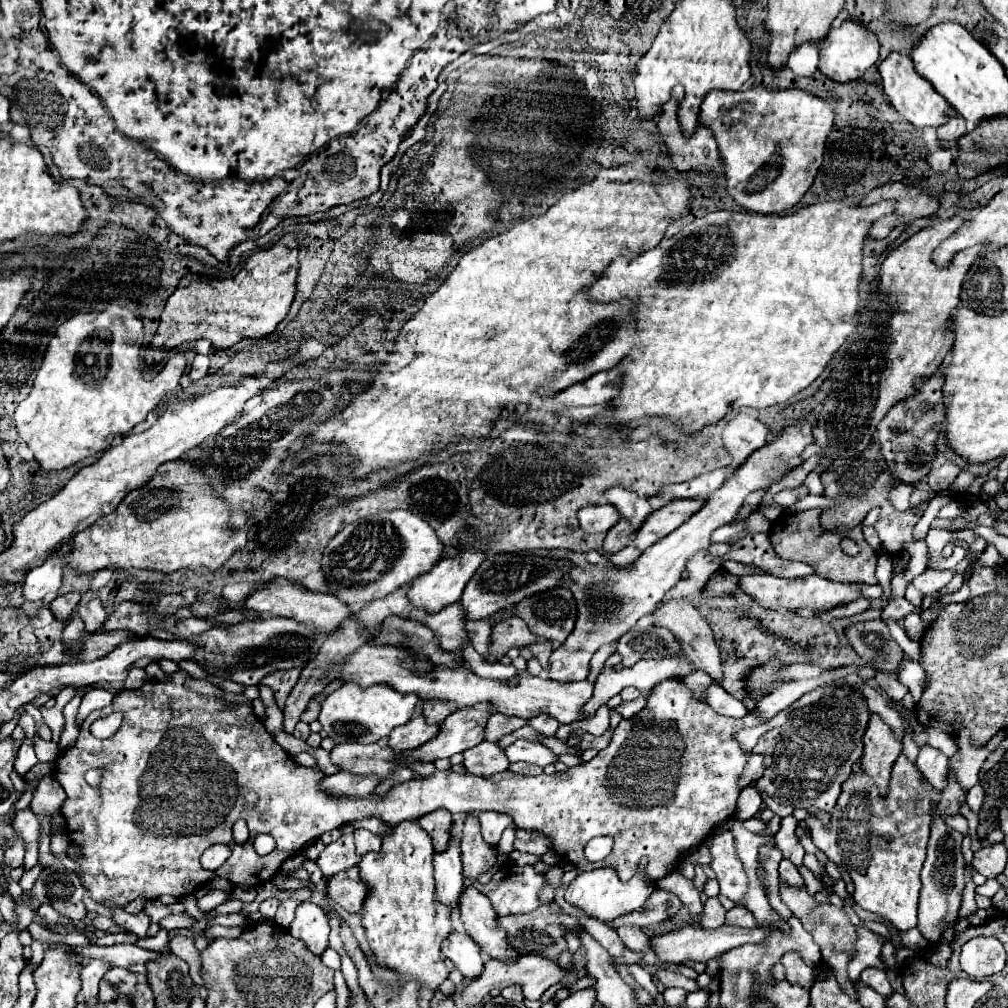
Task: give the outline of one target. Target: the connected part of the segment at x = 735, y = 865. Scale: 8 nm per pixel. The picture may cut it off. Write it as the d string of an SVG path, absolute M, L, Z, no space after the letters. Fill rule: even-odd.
M730 831L716 833L710 837L710 867L716 871L720 883L720 893L726 895L736 905L742 905L742 899L748 891L748 875L742 867L742 861L736 853L734 835Z

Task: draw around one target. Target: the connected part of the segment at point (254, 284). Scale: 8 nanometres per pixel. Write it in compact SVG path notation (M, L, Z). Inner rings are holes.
M288 233L270 249L252 253L242 271L232 279L220 279L220 283L190 281L190 285L178 287L166 301L152 345L174 349L180 343L206 337L216 349L228 349L242 337L270 335L292 305L296 293L296 275L298 239Z

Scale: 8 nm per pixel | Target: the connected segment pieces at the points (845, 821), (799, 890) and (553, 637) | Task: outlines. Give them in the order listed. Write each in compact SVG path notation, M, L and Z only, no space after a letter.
M900 753L894 767L892 767L892 779L888 787L888 795L878 795L878 787L874 787L874 781L862 771L852 771L850 779L846 779L846 785L842 785L842 795L838 797L838 803L834 811L830 811L830 821L824 825L816 817L808 817L806 825L810 829L810 837L814 845L842 871L846 871L854 883L854 901L866 909L872 911L884 919L888 919L896 929L908 931L916 927L916 907L918 907L918 895L920 895L920 869L926 859L926 843L930 835L930 823L932 823L932 805L930 805L930 789L926 777L920 775L918 767Z
M780 881L780 899L782 903L788 905L788 909L802 921L804 929L812 935L812 939L818 943L820 951L822 951L822 959L836 969L836 977L838 983L842 987L846 987L846 967L850 963L850 957L854 955L854 947L858 941L858 933L856 927L850 923L850 917L846 915L846 911L842 907L836 907L832 903L820 903L814 895L808 893L806 885L802 887L792 887L784 881Z
M554 587L542 593L534 593L526 599L522 599L520 603L516 603L514 607L508 609L500 609L498 613L492 615L492 625L500 623L506 617L522 617L526 621L526 625L530 627L530 631L538 637L544 637L548 641L560 641L566 639L570 635L570 631L574 629L574 621L576 621L576 603L572 599L572 593L566 587Z

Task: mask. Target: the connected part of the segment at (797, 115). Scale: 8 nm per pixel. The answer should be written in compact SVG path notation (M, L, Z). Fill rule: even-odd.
M764 85L746 91L708 91L700 107L700 123L712 129L724 159L726 189L732 199L754 213L782 213L794 207L810 189L822 165L824 143L832 131L834 109L824 97L802 89L766 89Z

